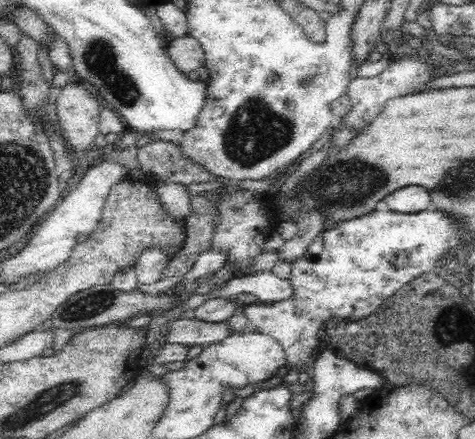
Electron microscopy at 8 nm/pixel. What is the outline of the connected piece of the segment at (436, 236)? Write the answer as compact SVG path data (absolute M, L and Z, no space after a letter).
M431 209L420 214L395 214L372 211L363 217L350 222L342 223L331 231L319 234L313 243L308 245L305 253L300 255L291 264L291 279L294 289L294 298L278 301L274 304L249 304L242 311L245 317L246 328L260 334L271 335L282 346L287 362L296 368L309 364L309 358L319 351L320 340L317 332L321 325L331 317L346 317L359 319L369 315L379 307L385 297L395 293L413 277L431 271L433 265L439 261L441 253L455 245L455 228L443 218L441 214L431 212Z

